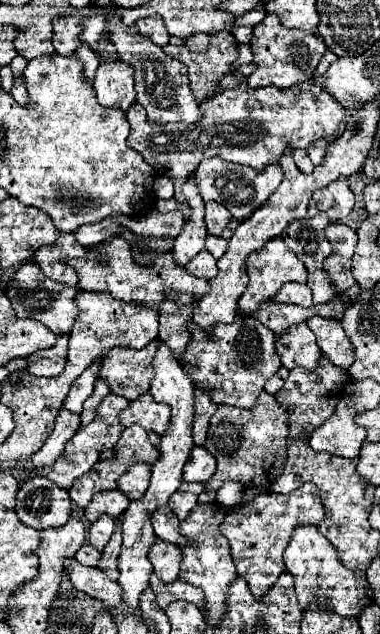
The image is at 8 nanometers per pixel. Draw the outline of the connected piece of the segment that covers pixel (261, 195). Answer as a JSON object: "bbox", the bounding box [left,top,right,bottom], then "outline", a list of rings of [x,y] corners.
{"bbox":[193,157,283,221],"outline":[[[211,157],[211,159],[203,159],[199,163],[193,177],[199,183],[199,193],[201,193],[203,201],[221,203],[229,209],[233,219],[243,221],[243,219],[251,217],[251,213],[255,209],[259,209],[269,199],[269,195],[279,187],[279,183],[283,181],[283,171],[279,165],[269,165],[265,171],[259,173],[251,167],[229,163],[229,161],[223,161],[221,157]]]}

